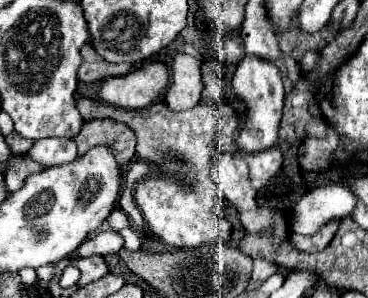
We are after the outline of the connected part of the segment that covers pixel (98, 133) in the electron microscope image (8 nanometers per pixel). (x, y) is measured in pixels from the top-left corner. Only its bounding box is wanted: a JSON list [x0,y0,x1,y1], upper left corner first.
[74,120,136,170]

